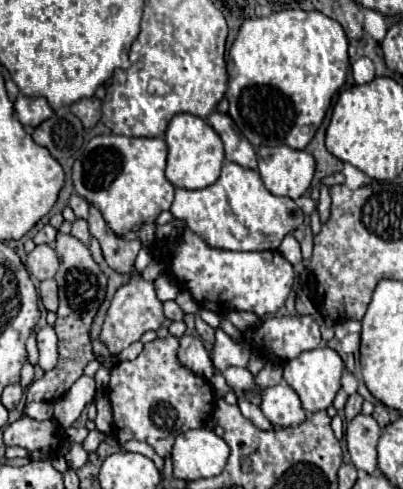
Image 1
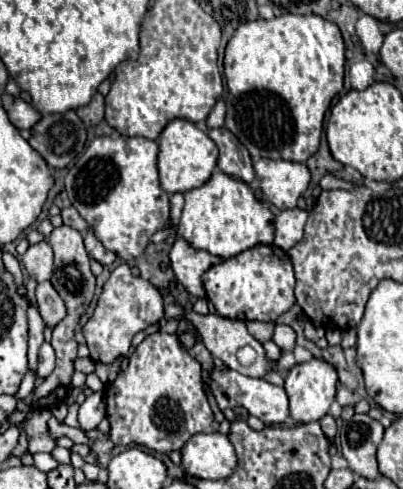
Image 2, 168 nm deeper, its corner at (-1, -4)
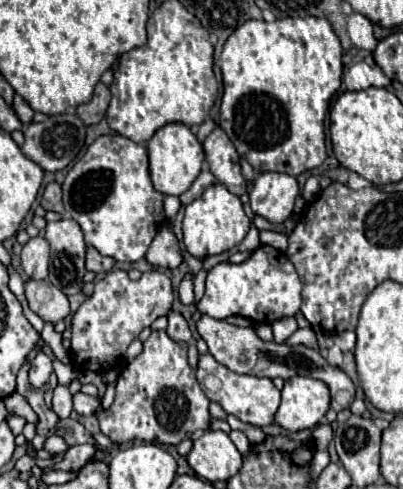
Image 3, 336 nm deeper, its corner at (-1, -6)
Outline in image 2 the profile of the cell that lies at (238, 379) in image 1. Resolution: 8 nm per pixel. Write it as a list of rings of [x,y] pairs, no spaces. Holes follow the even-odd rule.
[[[213,367],[213,371],[211,371],[211,391],[213,391],[213,395],[217,399],[217,407],[221,411],[233,409],[233,407],[243,407],[249,415],[259,417],[265,425],[277,425],[277,423],[283,423],[289,417],[289,401],[287,401],[285,389],[271,385],[265,379],[253,379],[253,377],[241,375],[233,369]]]

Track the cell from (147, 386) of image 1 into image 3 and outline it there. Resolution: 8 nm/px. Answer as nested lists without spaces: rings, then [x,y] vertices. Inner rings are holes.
[[[153,331],[143,343],[143,351],[127,365],[117,379],[115,401],[109,413],[99,413],[101,433],[113,443],[147,441],[159,445],[179,445],[199,431],[211,427],[209,399],[197,383],[195,371],[187,363],[187,343],[169,339],[165,331]]]

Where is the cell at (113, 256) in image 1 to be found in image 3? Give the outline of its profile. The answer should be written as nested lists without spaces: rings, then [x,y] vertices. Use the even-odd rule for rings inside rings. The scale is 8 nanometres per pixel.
[[[87,245],[87,269],[93,273],[105,273],[115,265],[113,259],[103,257],[93,245]]]

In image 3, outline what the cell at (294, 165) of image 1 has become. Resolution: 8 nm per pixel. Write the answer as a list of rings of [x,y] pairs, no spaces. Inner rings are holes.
[[[263,171],[255,179],[249,193],[253,213],[271,223],[285,223],[293,213],[293,203],[299,195],[299,183],[293,175]]]

